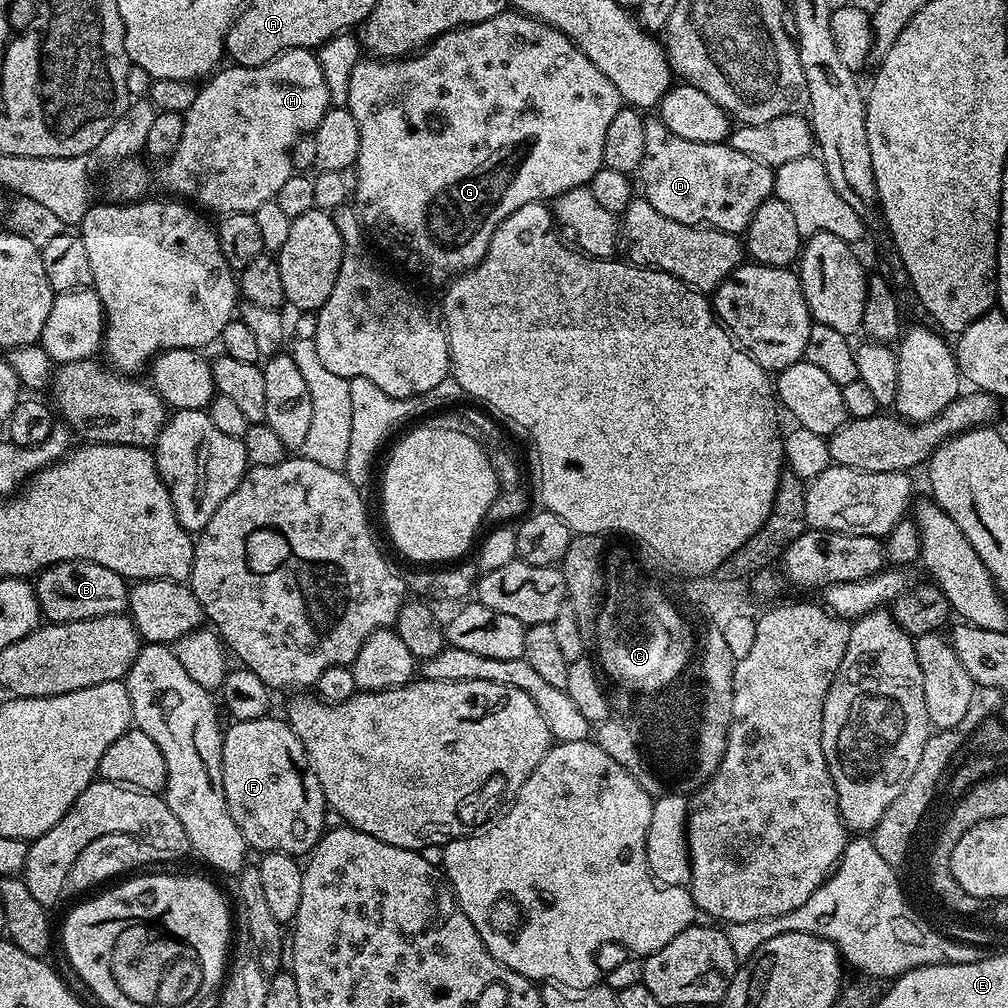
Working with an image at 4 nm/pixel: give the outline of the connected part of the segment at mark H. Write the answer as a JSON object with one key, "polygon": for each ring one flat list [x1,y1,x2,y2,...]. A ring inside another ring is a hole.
{"polygon":[[292,48,262,66,227,67,221,67,207,81,209,84,197,91,194,102,183,113,182,138,176,143,171,156,167,157,165,164,168,165,160,172,160,184,168,191,165,193,183,198,201,209,209,208,219,214,255,214,258,206,275,200,286,178,294,175,290,155,292,147,300,141,301,136,315,133,316,127,328,113,330,101,316,52,307,48]]}

